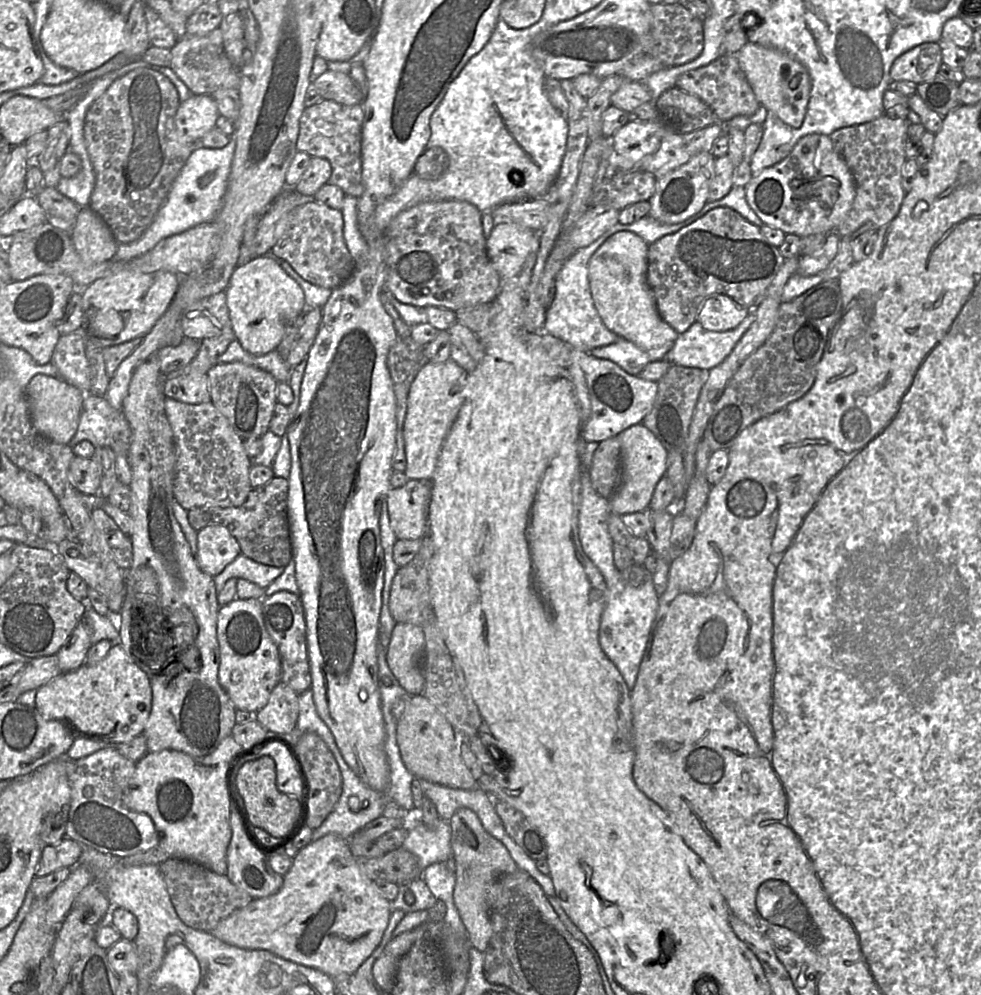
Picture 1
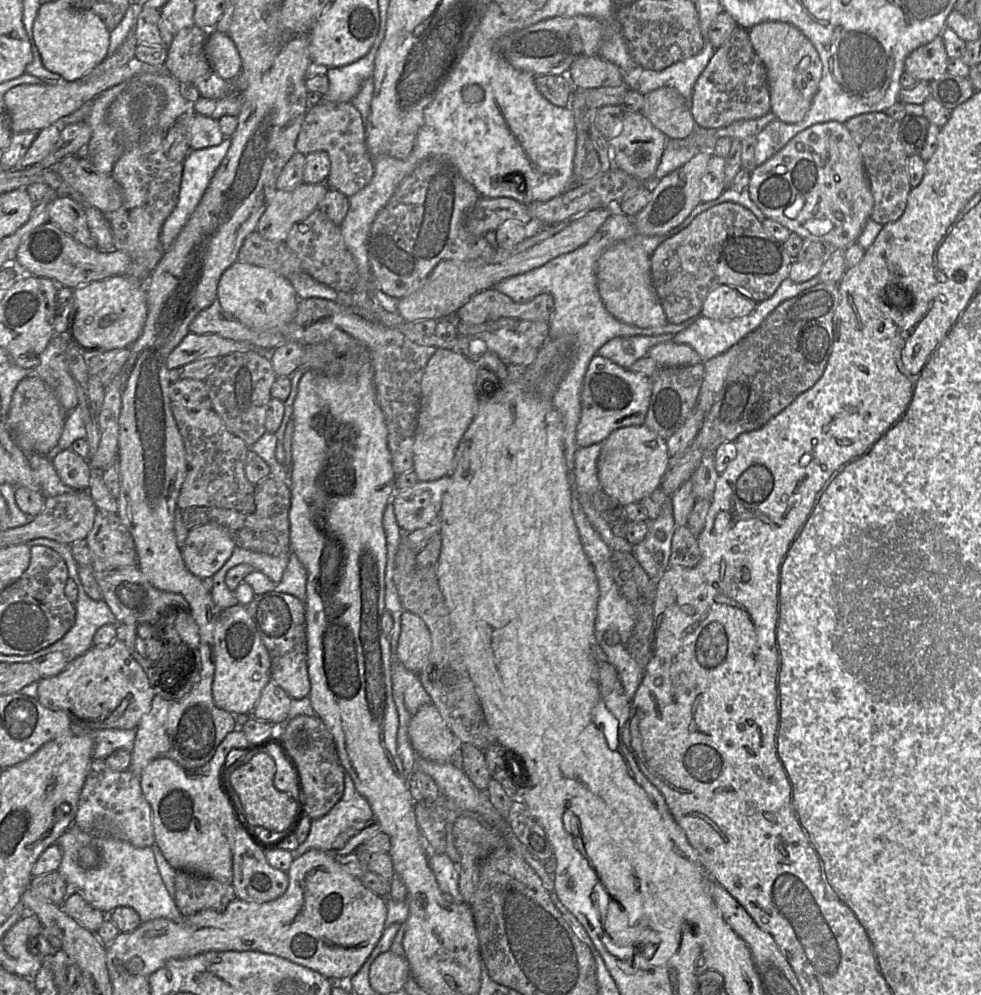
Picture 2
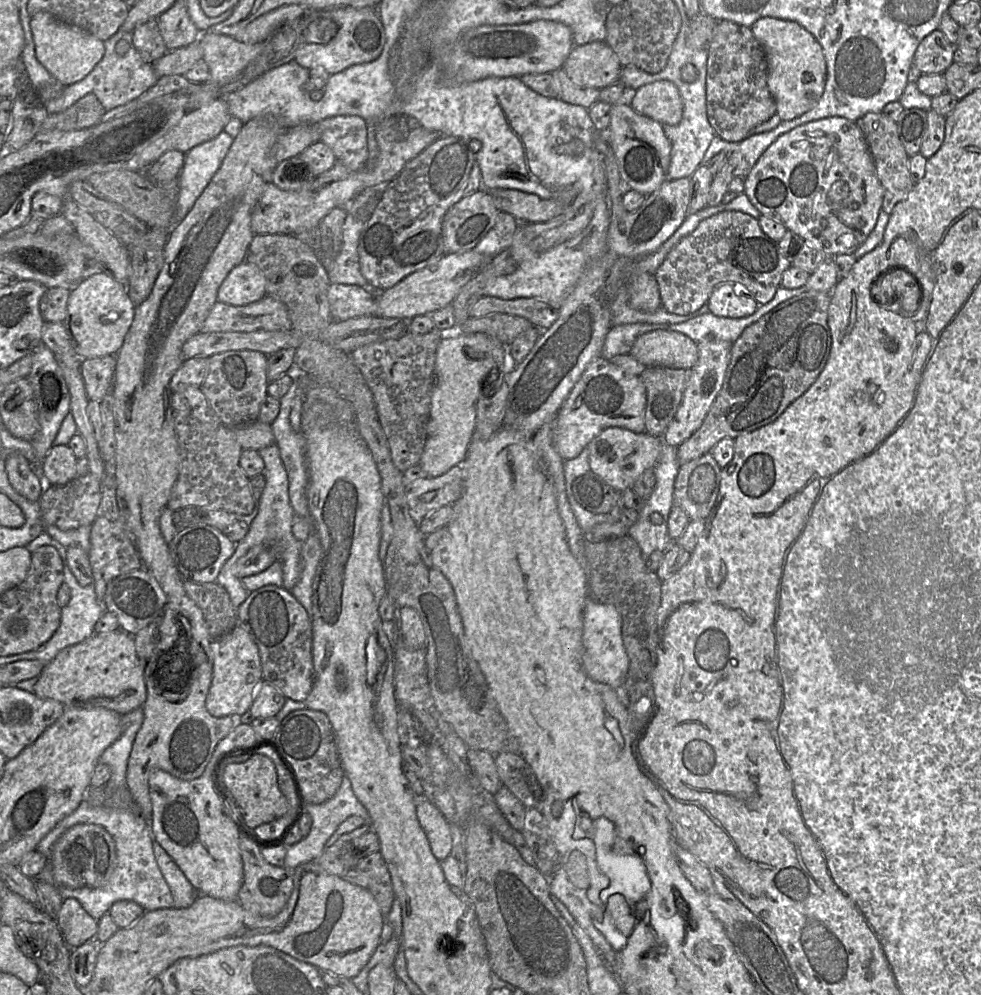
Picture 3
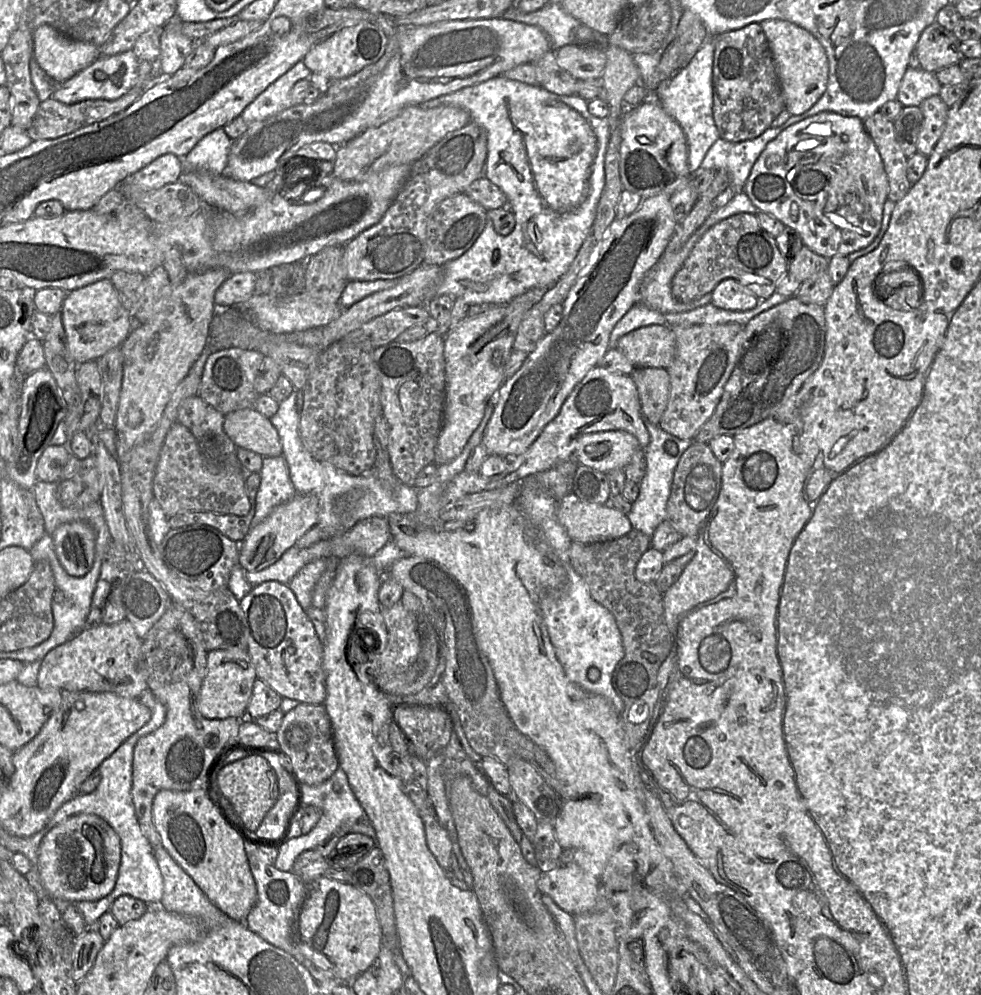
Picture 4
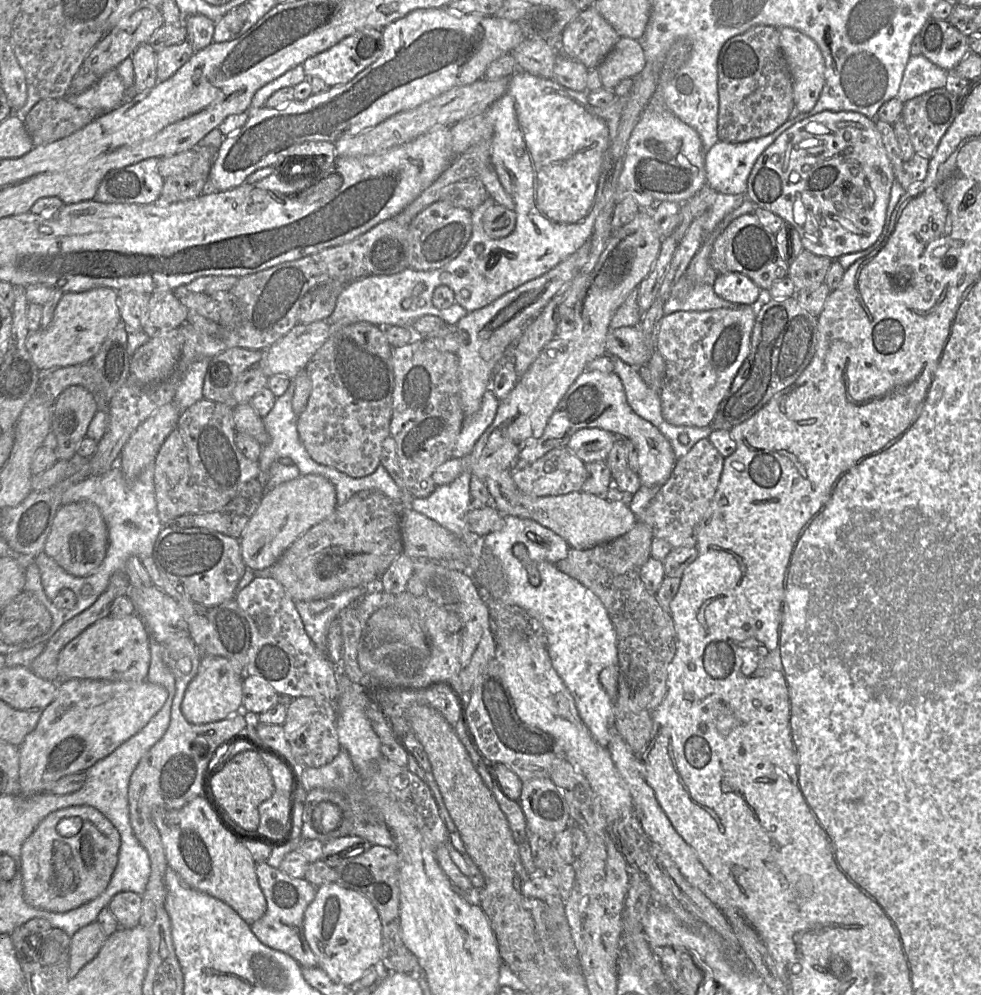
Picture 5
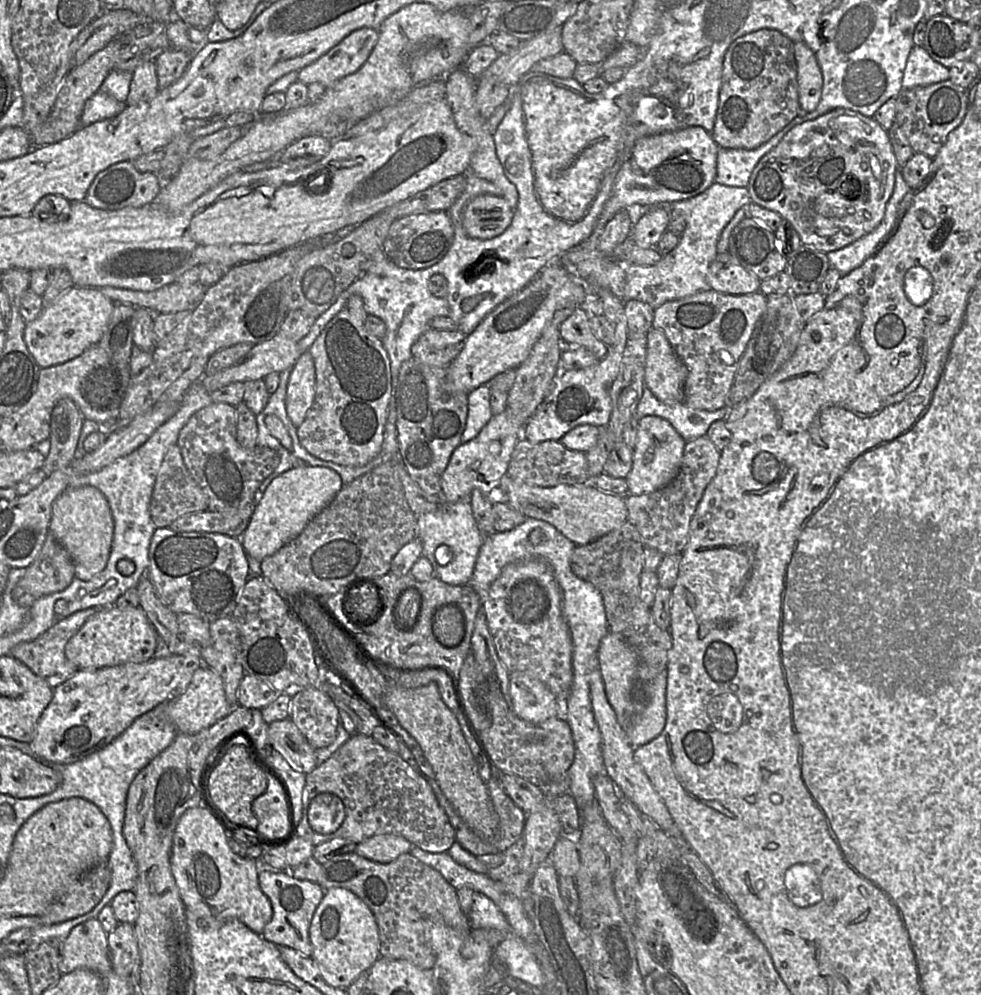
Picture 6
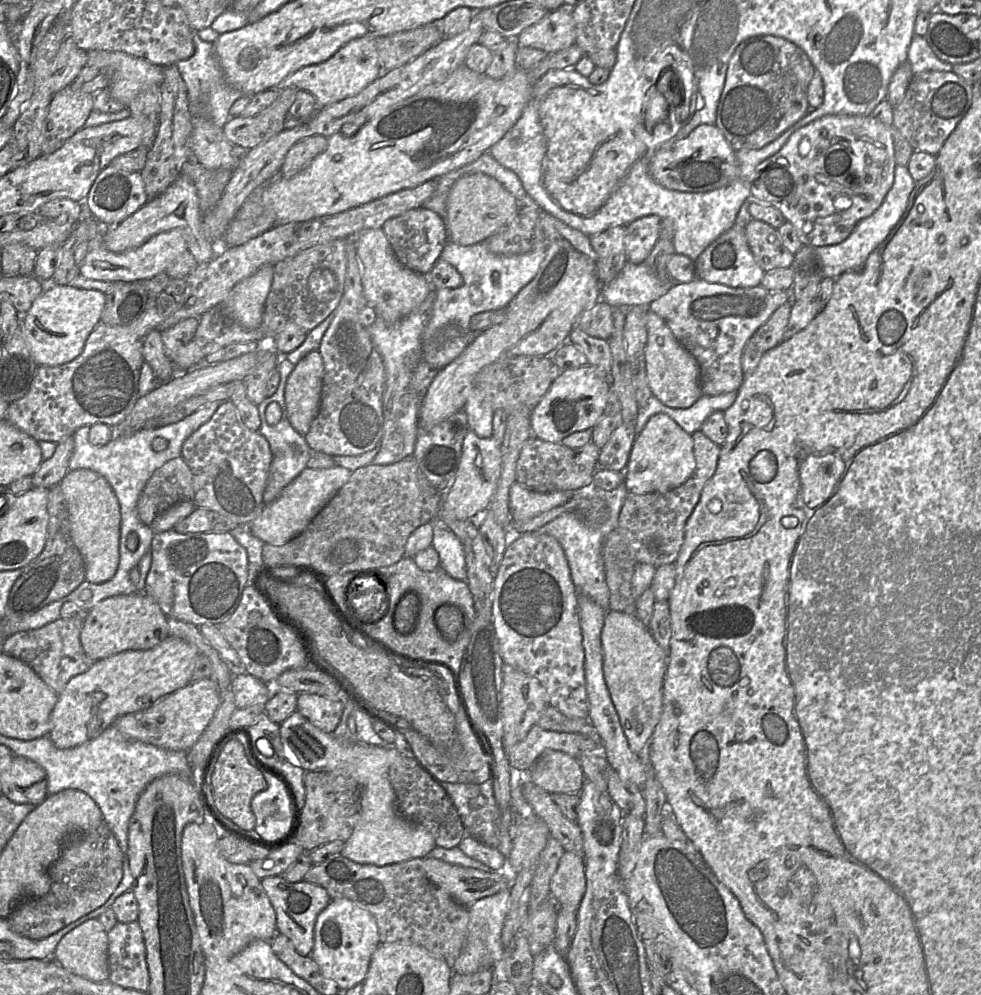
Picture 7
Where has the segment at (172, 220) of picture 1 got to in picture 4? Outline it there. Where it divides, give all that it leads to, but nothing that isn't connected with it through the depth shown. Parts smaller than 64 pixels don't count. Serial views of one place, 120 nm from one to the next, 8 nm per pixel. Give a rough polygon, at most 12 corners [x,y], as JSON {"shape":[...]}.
{"shape":[[218,128],[183,158],[184,171],[225,175],[233,140]]}

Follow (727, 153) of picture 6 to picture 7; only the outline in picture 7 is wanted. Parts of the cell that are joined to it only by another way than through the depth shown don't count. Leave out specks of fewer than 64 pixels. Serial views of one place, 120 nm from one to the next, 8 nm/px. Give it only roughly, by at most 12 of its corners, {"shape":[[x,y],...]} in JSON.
{"shape":[[795,123],[761,149],[736,151],[739,180],[750,184],[756,167],[803,126]]}

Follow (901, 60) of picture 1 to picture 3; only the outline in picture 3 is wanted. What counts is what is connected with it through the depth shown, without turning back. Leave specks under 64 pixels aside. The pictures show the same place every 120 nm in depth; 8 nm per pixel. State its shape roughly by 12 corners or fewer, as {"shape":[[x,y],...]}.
{"shape":[[940,29],[918,45],[912,64],[922,74],[943,74],[955,47]]}

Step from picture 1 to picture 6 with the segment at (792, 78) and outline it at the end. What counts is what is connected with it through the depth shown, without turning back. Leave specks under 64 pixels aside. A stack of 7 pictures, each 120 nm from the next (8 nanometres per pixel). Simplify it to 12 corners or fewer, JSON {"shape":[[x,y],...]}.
{"shape":[[794,43],[800,109],[817,107],[823,77],[814,52]]}

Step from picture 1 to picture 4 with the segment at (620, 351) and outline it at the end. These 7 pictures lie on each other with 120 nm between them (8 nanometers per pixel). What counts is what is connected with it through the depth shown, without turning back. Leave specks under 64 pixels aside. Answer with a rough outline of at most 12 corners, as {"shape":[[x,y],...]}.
{"shape":[[635,303],[617,322],[610,348],[625,334],[650,325],[667,326],[664,314]]}

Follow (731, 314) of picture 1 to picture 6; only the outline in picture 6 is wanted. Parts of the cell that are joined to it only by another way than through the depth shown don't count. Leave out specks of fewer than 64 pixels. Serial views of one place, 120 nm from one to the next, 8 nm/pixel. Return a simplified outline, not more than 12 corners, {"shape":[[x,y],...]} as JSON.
{"shape":[[728,252],[717,254],[707,281],[714,291],[744,295],[761,280]]}

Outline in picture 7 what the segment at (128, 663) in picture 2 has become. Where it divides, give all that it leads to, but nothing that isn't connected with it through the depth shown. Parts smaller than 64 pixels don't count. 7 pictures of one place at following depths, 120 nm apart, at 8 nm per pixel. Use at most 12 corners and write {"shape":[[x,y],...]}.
{"shape":[[144,592],[88,611],[80,642],[93,661],[169,636]]}

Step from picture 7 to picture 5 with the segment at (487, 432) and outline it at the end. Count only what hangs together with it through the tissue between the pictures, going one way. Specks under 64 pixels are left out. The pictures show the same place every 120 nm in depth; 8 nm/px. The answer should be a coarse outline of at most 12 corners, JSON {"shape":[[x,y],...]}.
{"shape":[[487,389],[464,419],[452,457],[462,458],[494,420],[499,400]]}

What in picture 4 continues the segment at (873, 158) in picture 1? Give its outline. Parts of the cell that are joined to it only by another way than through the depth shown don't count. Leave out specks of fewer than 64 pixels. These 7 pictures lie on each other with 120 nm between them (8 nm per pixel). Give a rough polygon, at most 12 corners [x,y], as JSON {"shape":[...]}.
{"shape":[[879,111],[863,120],[883,161],[887,199],[912,184],[895,127]]}

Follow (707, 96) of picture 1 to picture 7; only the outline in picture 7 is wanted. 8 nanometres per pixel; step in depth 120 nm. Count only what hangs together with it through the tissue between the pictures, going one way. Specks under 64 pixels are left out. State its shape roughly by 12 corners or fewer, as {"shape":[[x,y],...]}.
{"shape":[[782,37],[731,56],[715,126],[761,149],[816,108],[816,68]]}

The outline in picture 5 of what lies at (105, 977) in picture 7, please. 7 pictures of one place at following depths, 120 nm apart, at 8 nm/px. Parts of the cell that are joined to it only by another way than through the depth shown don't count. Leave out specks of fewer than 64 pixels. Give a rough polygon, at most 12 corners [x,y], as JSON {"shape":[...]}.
{"shape":[[98,921],[71,937],[69,979],[106,939]]}

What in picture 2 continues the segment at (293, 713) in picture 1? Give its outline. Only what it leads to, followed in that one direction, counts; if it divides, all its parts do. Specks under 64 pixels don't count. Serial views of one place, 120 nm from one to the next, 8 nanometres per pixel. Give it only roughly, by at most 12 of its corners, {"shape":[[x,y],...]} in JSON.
{"shape":[[270,680],[251,717],[282,728],[291,697]]}

